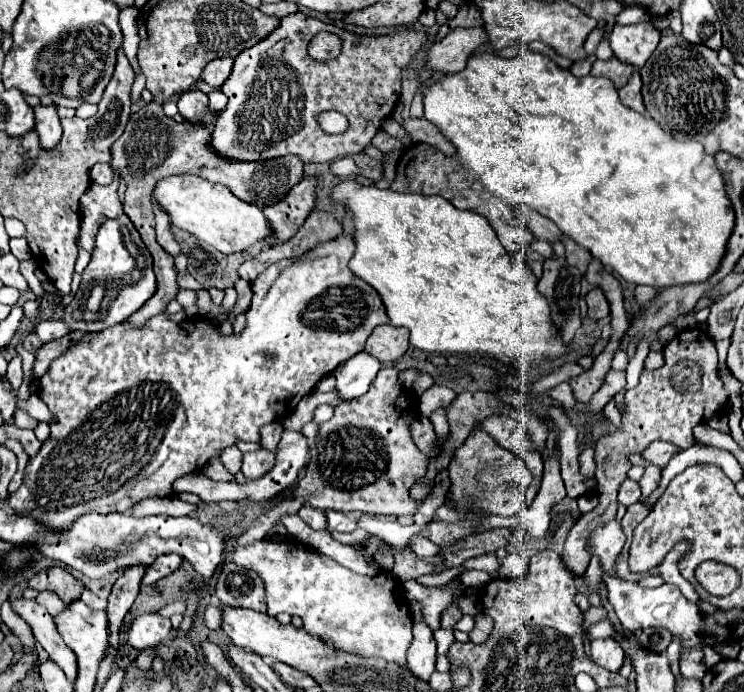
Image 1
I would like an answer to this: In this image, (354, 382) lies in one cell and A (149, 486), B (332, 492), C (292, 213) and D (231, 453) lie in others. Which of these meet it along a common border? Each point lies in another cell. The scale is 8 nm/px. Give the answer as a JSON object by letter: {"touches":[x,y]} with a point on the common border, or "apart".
{"A":{"touches":[346,360]},"B":{"touches":[368,386]},"C":"apart","D":"apart"}

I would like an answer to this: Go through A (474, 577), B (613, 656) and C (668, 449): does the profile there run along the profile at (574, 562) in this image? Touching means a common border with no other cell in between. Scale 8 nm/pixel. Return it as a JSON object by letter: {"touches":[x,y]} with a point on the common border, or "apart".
{"A":"apart","B":"apart","C":{"touches":[661,440]}}

